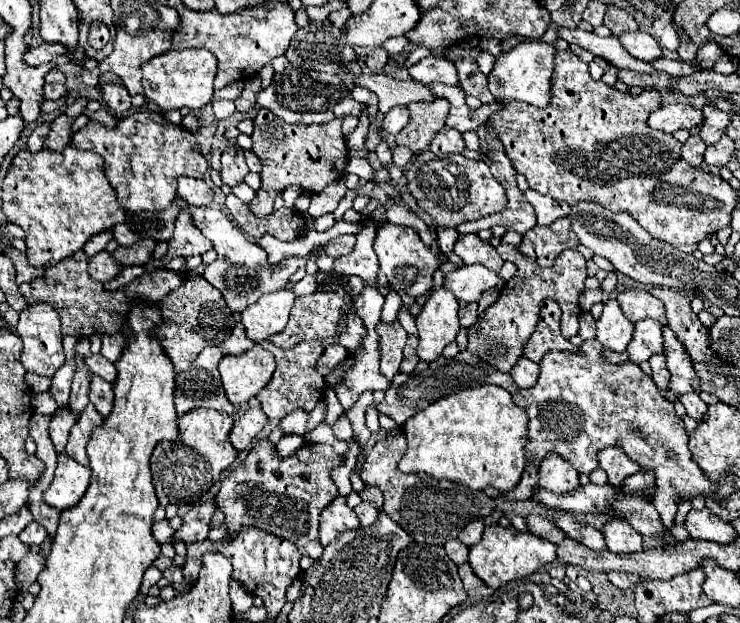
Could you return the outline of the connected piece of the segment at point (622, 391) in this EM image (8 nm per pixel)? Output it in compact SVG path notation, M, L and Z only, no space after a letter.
M596 339L582 343L582 355L566 351L550 351L540 361L540 379L532 389L518 389L514 393L514 403L528 413L528 443L526 443L526 463L540 467L548 453L564 457L578 473L592 473L598 467L596 453L604 447L622 447L632 461L638 461L640 469L652 471L656 477L656 493L652 505L660 513L660 519L666 527L672 527L678 501L688 495L716 497L716 485L700 473L700 467L692 461L688 449L688 433L684 421L674 413L674 405L666 401L654 381L634 363L604 363L600 357L602 345Z

